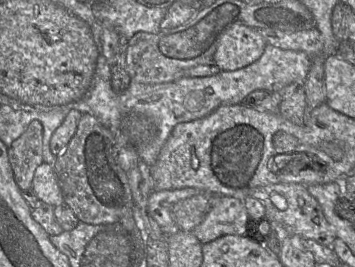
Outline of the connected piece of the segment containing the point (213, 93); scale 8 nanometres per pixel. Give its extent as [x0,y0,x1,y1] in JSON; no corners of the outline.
[82,45,312,166]

